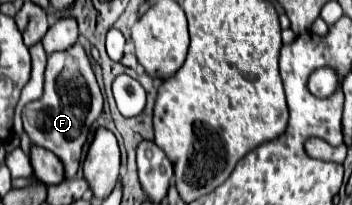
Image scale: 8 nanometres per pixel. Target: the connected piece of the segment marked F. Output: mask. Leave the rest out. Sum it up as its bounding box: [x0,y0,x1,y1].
[22,45,102,179]

